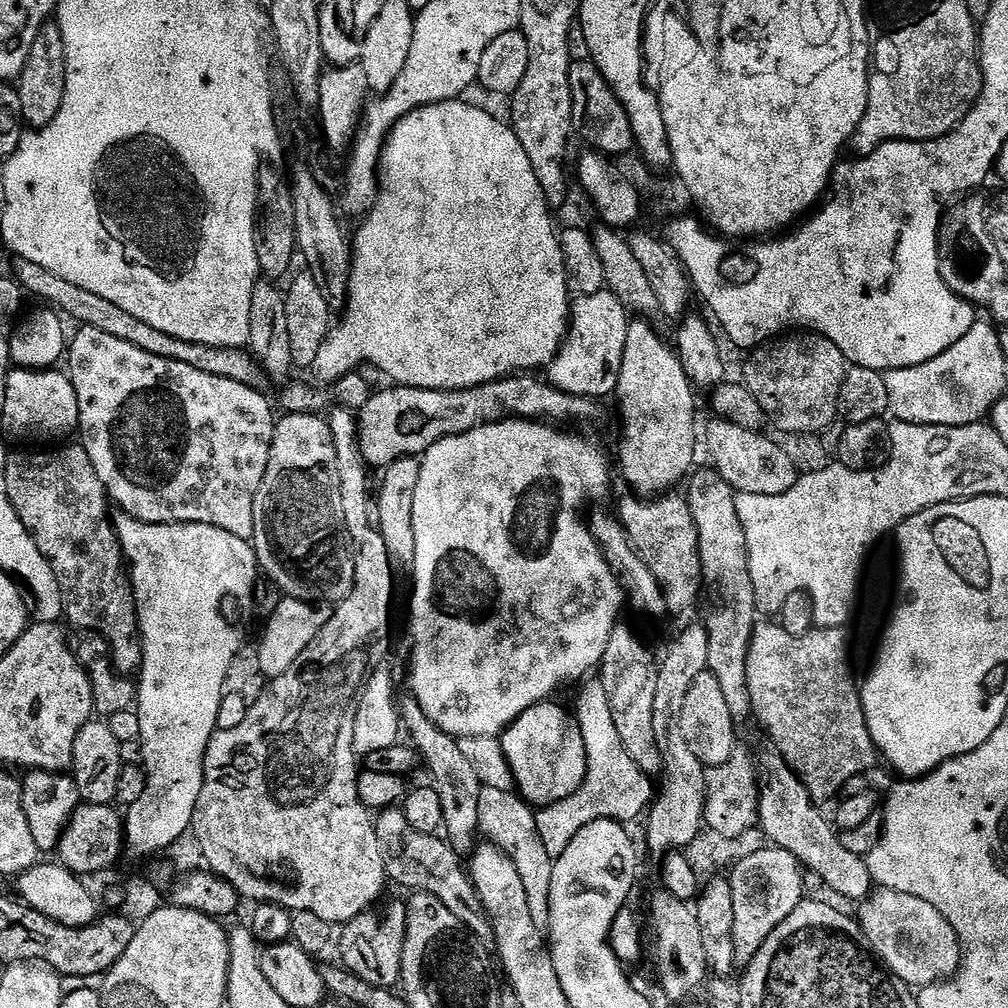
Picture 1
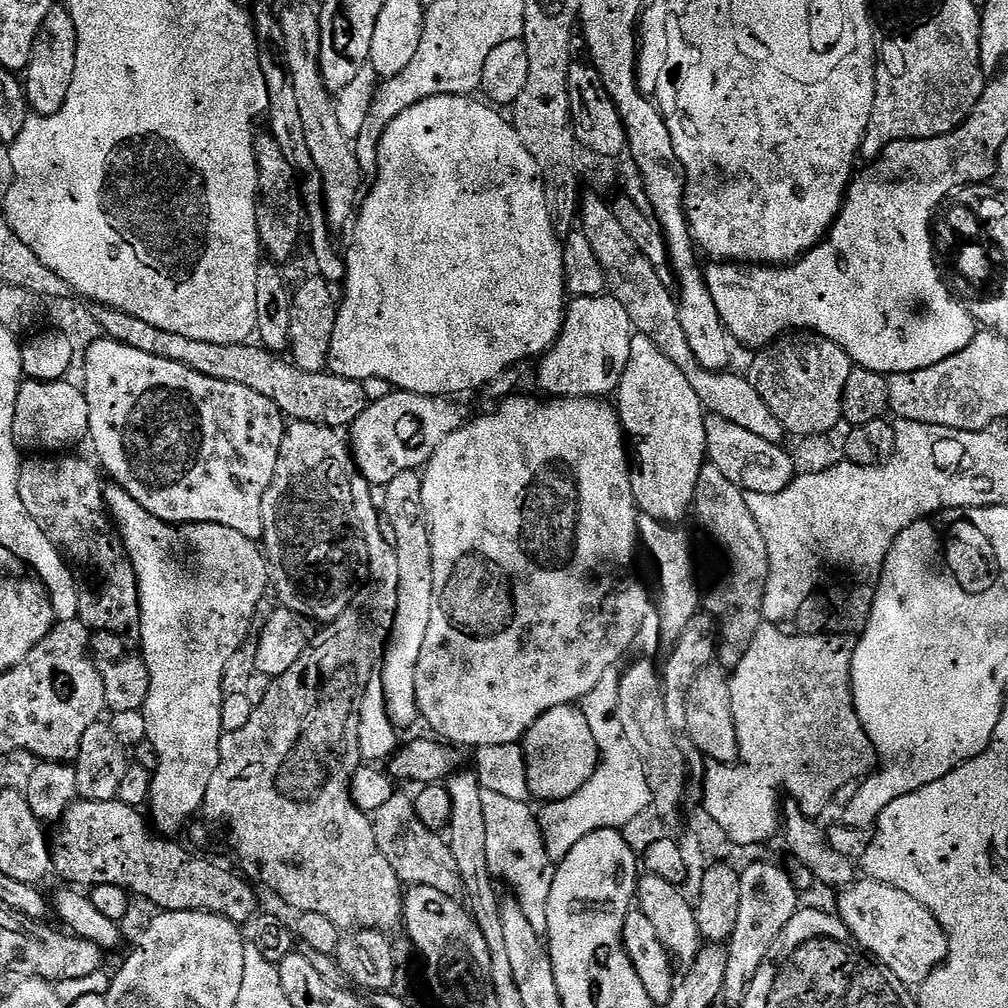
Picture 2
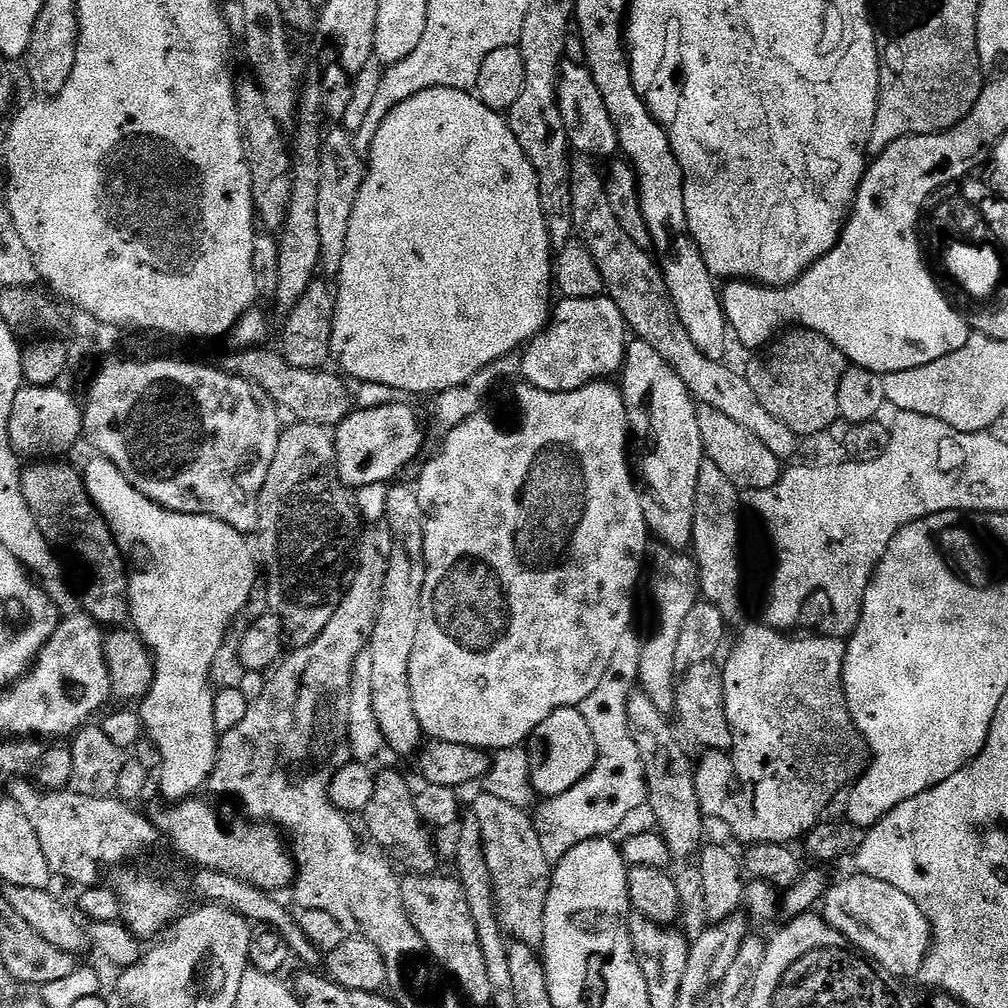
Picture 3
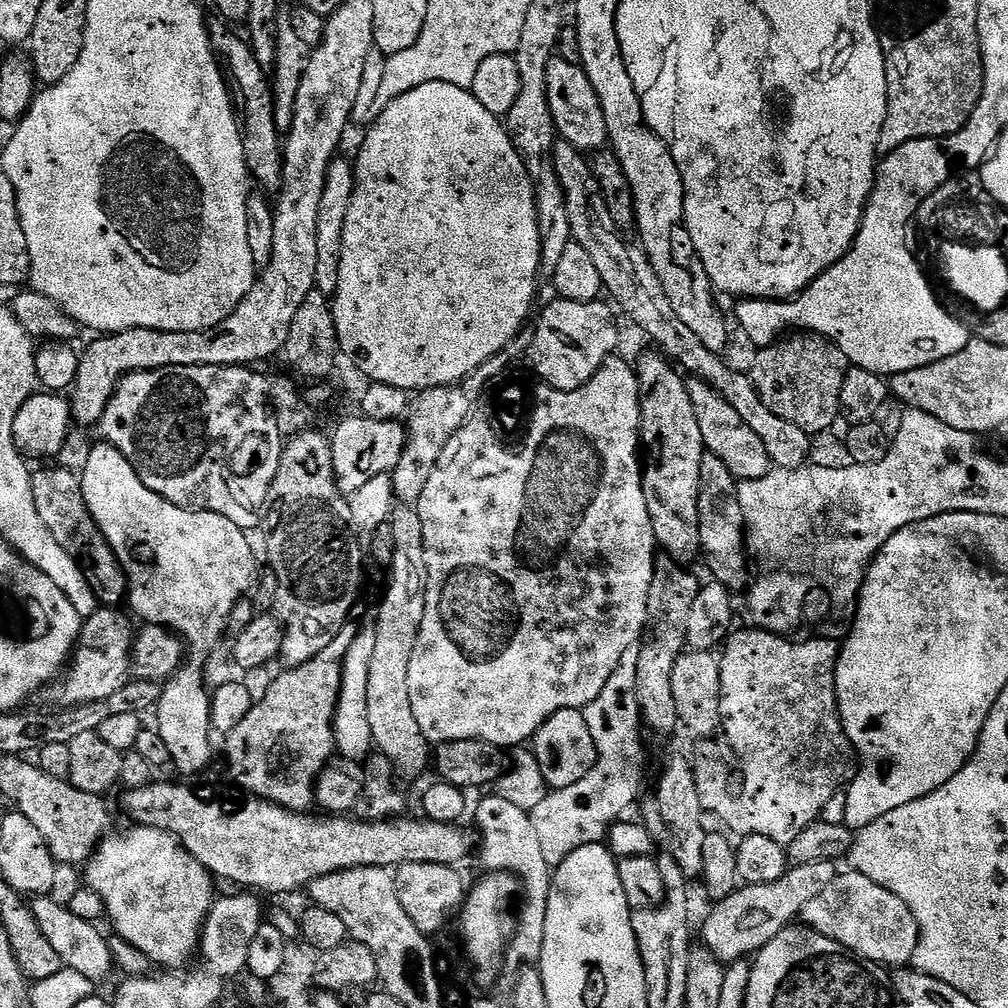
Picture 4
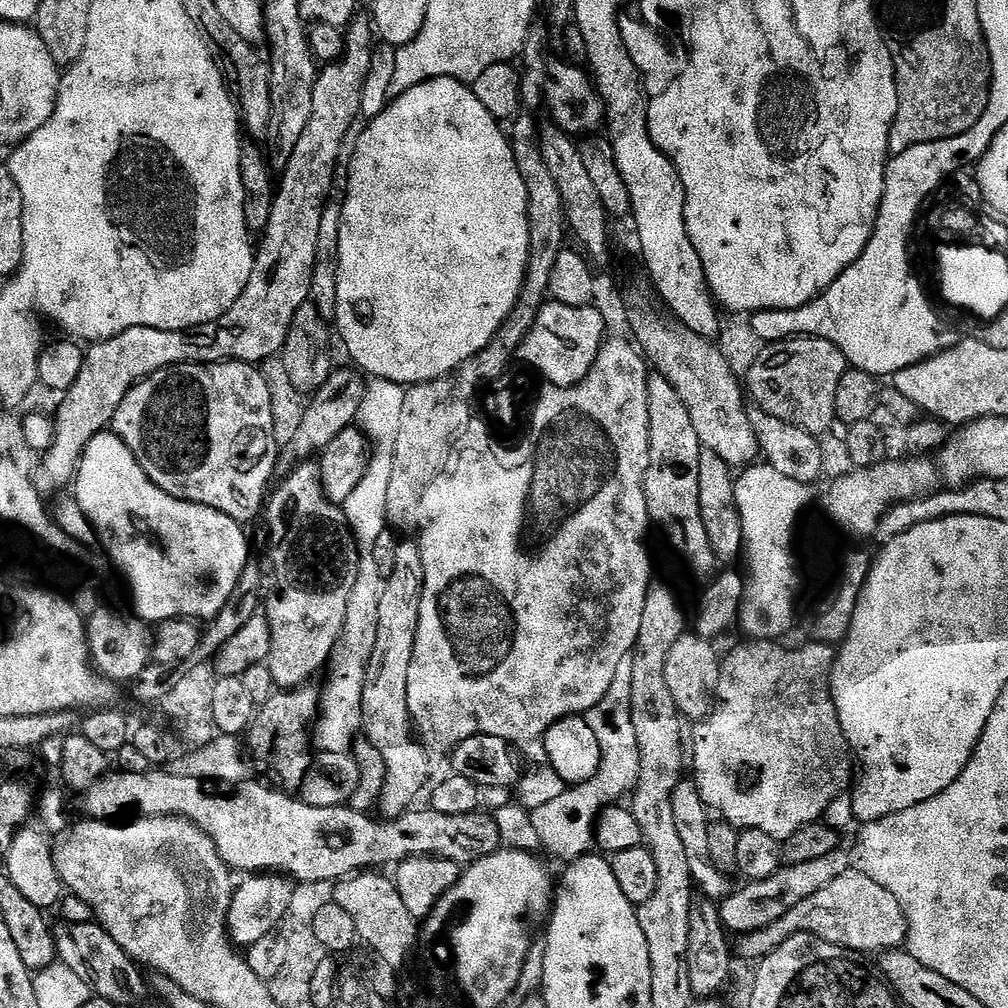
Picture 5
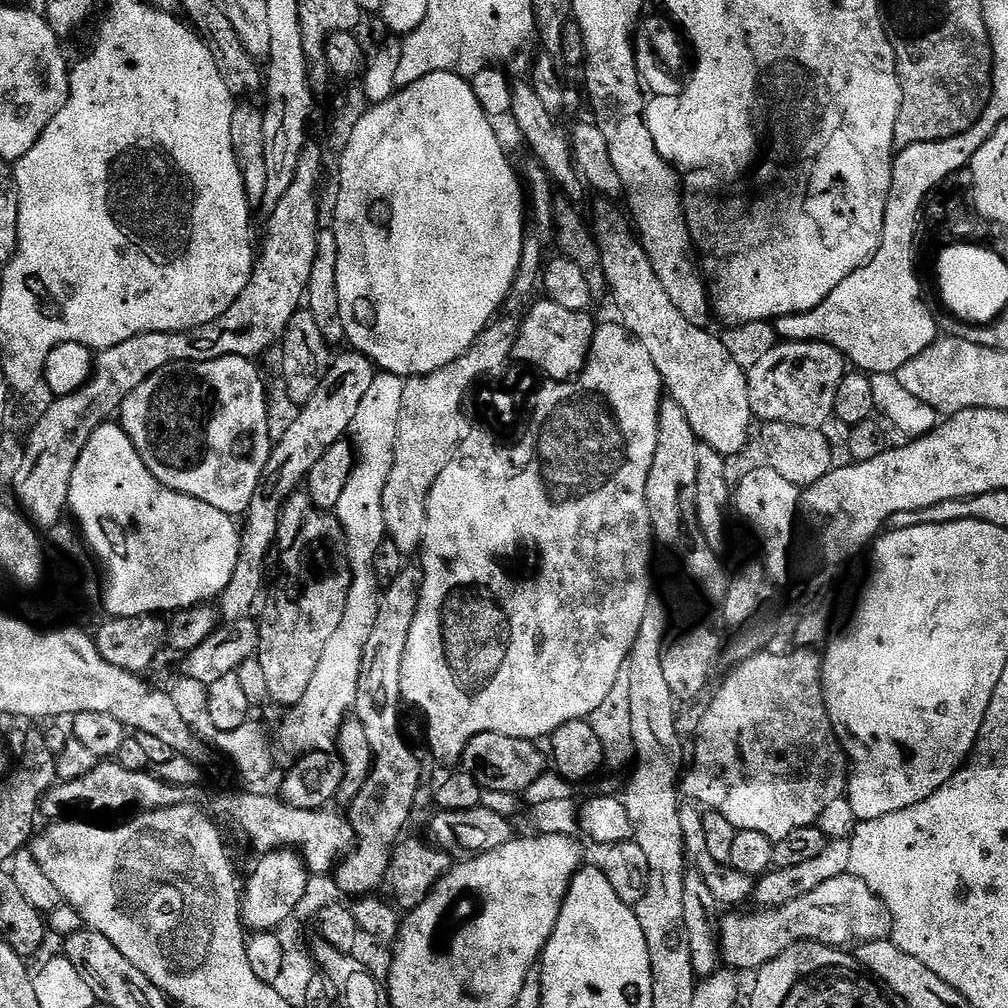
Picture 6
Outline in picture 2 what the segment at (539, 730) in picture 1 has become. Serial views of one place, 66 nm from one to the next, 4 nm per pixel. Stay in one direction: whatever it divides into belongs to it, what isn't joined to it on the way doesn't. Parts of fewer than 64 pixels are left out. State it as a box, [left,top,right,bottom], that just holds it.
[522,704,600,802]

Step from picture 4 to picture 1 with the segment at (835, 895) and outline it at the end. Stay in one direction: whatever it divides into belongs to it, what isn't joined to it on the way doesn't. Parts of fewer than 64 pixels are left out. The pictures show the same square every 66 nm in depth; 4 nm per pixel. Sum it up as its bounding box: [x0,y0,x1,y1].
[859,887,960,989]

